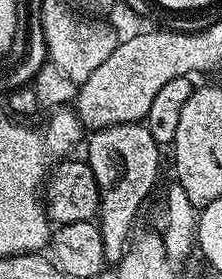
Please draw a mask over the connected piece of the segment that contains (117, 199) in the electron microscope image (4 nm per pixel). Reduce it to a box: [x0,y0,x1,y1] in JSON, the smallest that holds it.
[85,121,161,263]

